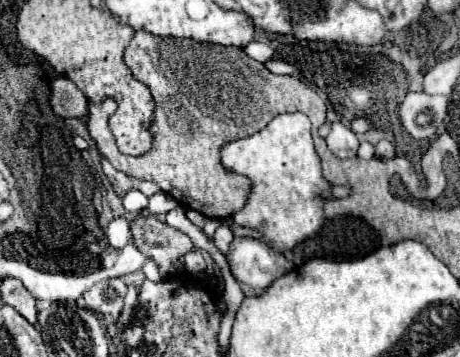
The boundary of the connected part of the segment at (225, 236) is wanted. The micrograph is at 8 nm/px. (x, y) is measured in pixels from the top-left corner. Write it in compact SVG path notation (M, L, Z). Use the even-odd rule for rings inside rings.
M223 225L218 227L213 236L214 242L216 242L216 246L220 248L220 252L222 252L222 254L226 254L226 252L228 252L228 246L230 246L232 238L234 238L232 231Z

